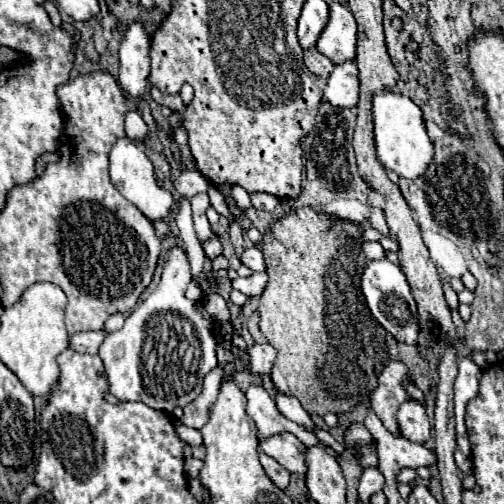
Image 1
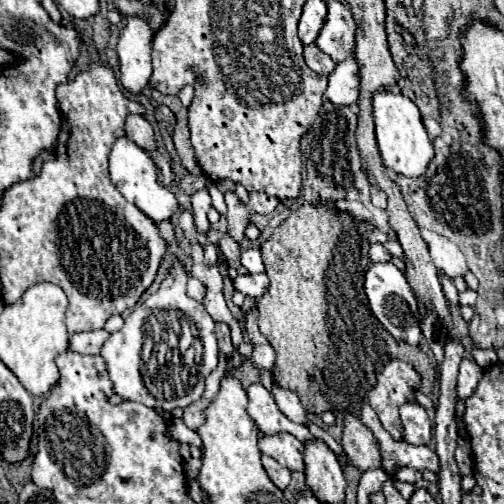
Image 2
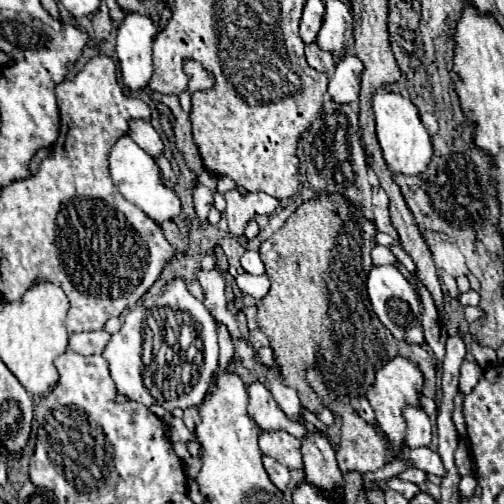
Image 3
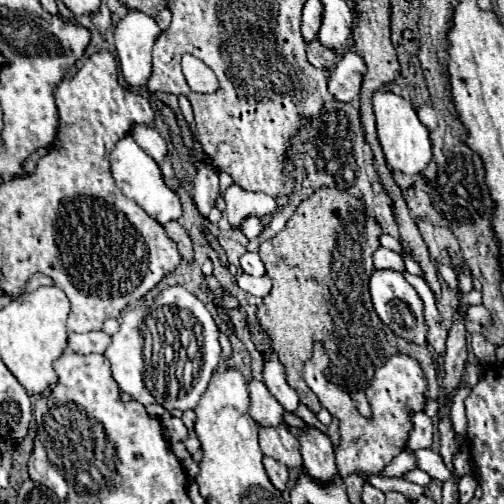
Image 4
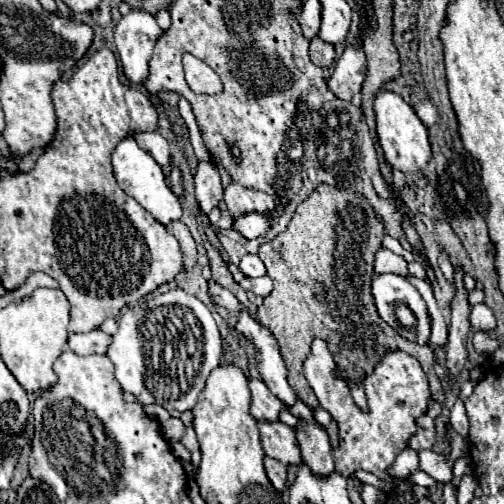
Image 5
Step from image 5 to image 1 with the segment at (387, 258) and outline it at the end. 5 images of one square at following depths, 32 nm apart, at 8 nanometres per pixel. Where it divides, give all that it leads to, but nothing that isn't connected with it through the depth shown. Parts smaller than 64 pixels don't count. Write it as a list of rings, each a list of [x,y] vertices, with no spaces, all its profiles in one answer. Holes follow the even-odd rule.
[[[368,240],[362,242],[362,254],[366,258],[374,258],[374,260],[380,260],[380,258],[386,256],[384,254],[384,248],[380,246],[380,242],[368,242]]]

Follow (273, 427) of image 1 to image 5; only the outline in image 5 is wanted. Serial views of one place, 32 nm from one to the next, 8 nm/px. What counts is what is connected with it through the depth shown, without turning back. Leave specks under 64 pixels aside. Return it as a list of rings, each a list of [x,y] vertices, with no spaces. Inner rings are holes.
[[[252,378],[250,380],[250,392],[252,392],[250,414],[256,420],[278,422],[280,420],[278,416],[280,416],[284,404],[280,404],[280,400],[276,400],[276,396],[272,396],[272,392],[268,392],[268,386],[262,380]]]

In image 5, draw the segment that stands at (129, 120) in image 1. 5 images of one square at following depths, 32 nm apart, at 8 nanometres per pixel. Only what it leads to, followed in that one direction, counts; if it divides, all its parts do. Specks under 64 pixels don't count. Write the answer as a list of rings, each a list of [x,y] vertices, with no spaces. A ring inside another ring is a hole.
[[[136,132],[134,140],[142,150],[146,150],[160,166],[166,166],[170,162],[170,150],[168,142],[158,132]]]

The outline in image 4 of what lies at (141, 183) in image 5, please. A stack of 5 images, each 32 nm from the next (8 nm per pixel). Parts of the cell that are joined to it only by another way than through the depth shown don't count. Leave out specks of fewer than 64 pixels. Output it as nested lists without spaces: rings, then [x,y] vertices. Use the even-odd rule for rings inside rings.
[[[124,136],[110,154],[111,173],[116,186],[122,190],[122,194],[130,200],[134,200],[146,214],[150,214],[160,224],[166,224],[170,220],[178,220],[182,214],[180,200],[174,190],[170,190],[164,180],[160,166],[132,140],[132,136]]]

